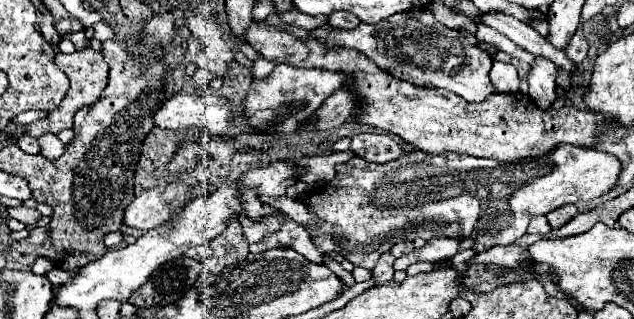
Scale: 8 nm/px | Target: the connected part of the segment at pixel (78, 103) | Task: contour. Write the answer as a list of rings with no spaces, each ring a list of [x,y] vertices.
[[[85,48],[85,50],[73,52],[73,54],[63,54],[63,52],[59,52],[59,54],[55,56],[55,64],[67,74],[67,78],[69,78],[69,82],[71,82],[71,88],[69,88],[67,96],[61,100],[59,108],[55,108],[53,112],[49,112],[47,118],[37,120],[37,122],[33,122],[33,124],[27,126],[27,134],[29,134],[29,136],[35,136],[35,138],[39,138],[39,136],[45,134],[45,132],[59,134],[61,130],[71,128],[71,126],[73,126],[73,116],[75,116],[75,112],[81,110],[81,108],[85,108],[85,106],[91,106],[91,104],[101,96],[101,92],[103,92],[105,86],[107,86],[107,72],[109,72],[107,62],[105,62],[103,56],[97,54],[93,48]]]

